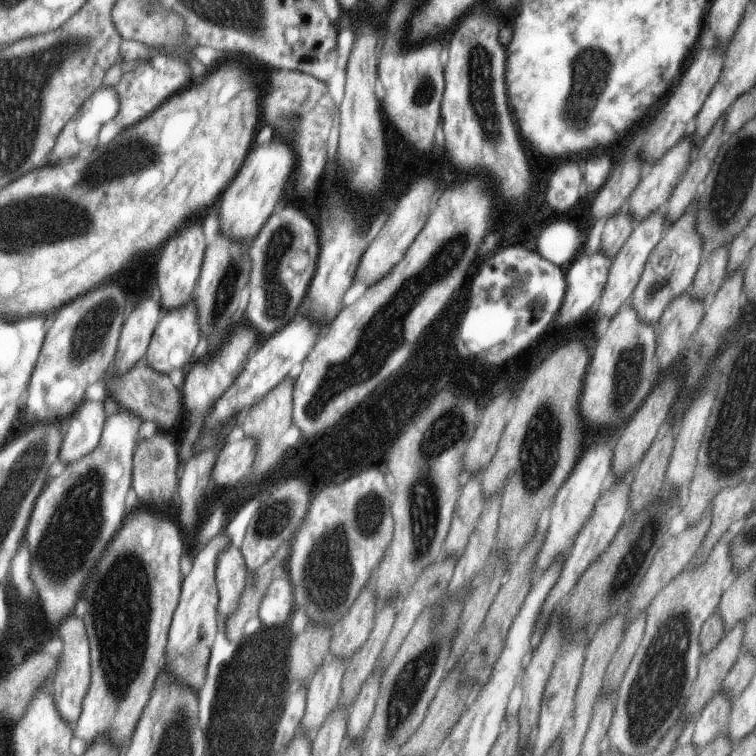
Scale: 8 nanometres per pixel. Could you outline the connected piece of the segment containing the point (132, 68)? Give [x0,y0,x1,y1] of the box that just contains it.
[115,56,188,130]

